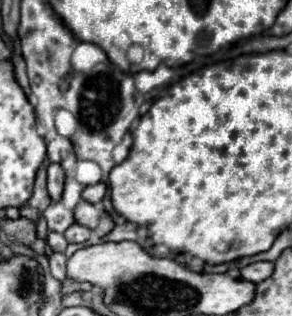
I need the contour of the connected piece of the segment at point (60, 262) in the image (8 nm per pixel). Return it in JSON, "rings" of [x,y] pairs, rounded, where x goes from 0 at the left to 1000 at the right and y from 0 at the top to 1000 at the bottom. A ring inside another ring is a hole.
{"rings":[[[185,801],[171,813],[171,864],[205,896],[226,896],[233,889],[233,870],[226,870],[226,813],[212,801]]]}

